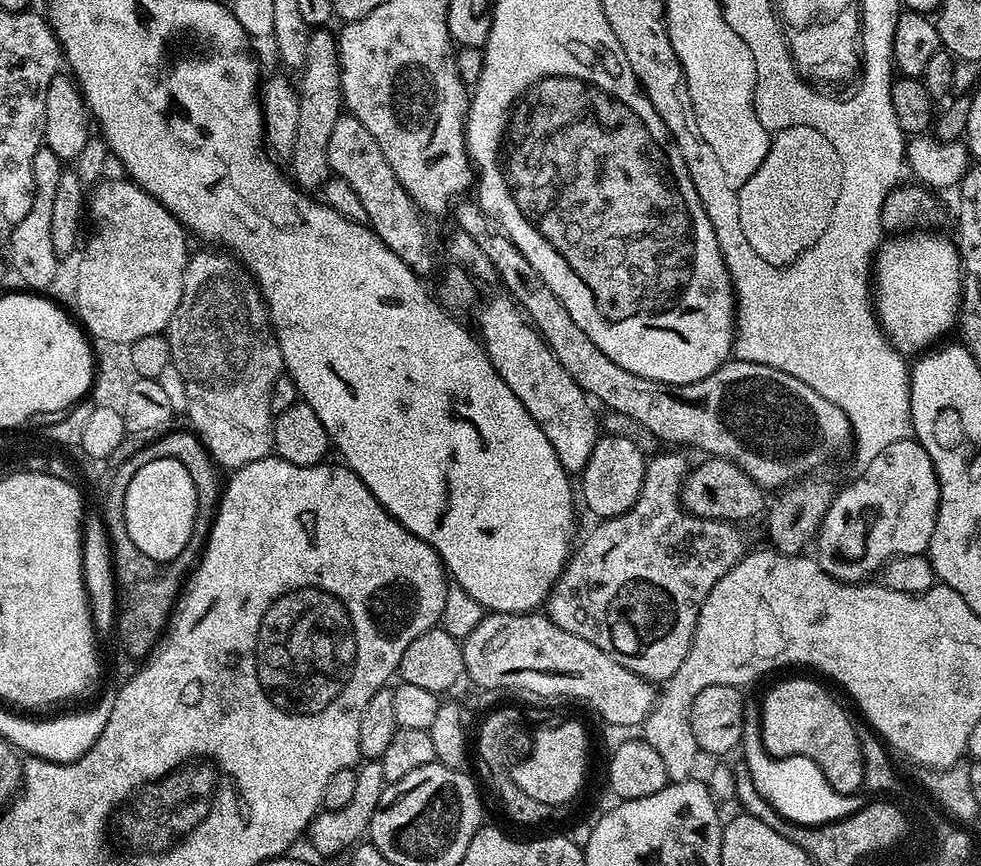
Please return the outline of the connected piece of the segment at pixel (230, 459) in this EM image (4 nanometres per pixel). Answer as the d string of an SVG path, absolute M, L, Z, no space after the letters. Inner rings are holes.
M220 250L204 251L208 252L193 251L189 255L182 298L178 310L174 310L174 318L170 318L166 335L171 364L186 382L186 416L192 419L191 427L221 469L235 470L250 462L258 462L273 451L274 413L270 394L274 382L284 372L284 359L268 319L264 297L252 275L231 255Z

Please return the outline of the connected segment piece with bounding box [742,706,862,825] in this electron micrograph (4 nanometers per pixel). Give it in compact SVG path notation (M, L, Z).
M745 707L744 710L744 738L742 753L744 752L743 767L750 774L758 794L780 812L781 817L794 824L830 824L833 820L842 820L845 816L852 815L862 807L859 795L847 796L838 794L830 782L810 762L810 758L801 756L772 756L764 749L764 739L760 733L760 714L755 707Z

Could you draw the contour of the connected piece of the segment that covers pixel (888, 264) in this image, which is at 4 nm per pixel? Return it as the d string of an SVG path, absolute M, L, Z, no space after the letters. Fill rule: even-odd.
M912 230L893 236L893 240L881 243L874 261L876 319L889 344L902 354L920 354L957 327L962 287L960 253L949 237L939 236L936 230Z

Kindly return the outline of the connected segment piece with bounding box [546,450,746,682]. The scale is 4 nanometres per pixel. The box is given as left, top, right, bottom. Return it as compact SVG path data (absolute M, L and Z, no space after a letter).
M661 451L645 463L644 485L634 506L621 516L601 519L581 544L579 541L546 601L546 615L553 624L594 642L618 666L626 666L626 670L649 682L666 682L682 666L692 645L700 605L706 602L714 582L746 555L744 536L735 523L698 518L686 511L682 489L690 464L676 452Z

